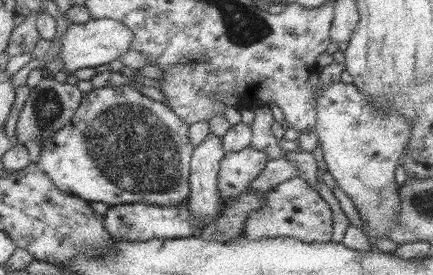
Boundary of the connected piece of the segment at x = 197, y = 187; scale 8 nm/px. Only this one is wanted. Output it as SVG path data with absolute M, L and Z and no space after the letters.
M213 133L193 149L190 161L188 209L194 221L202 223L201 228L214 221L222 209L222 200L218 192L218 173L224 154L221 137Z

